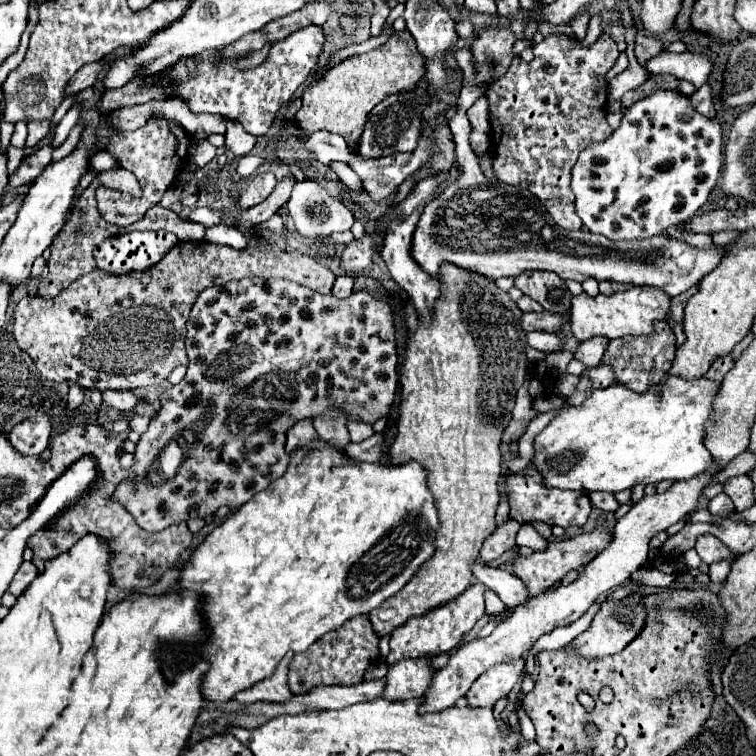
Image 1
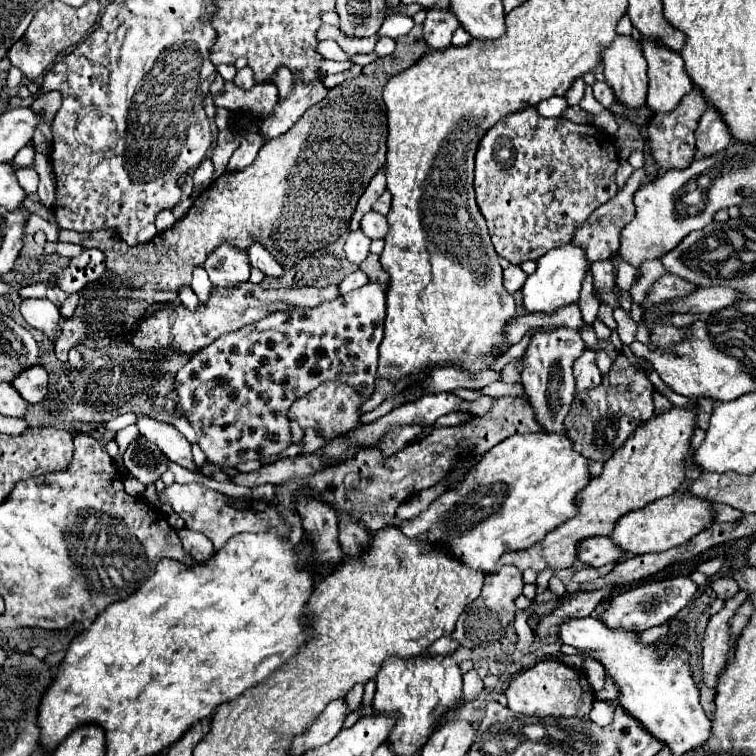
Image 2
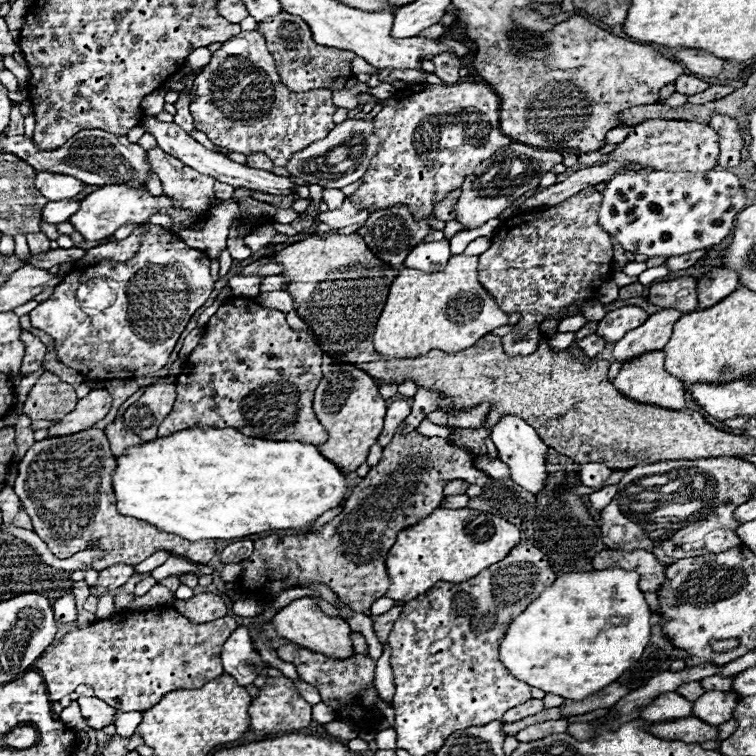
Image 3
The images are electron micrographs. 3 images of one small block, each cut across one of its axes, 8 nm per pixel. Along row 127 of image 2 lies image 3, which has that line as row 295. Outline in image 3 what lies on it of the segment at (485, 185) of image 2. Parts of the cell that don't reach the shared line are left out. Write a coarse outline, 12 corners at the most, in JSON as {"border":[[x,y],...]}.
{"border":[[588,186],[516,214],[478,278],[526,356],[542,320],[596,298],[614,250]]}

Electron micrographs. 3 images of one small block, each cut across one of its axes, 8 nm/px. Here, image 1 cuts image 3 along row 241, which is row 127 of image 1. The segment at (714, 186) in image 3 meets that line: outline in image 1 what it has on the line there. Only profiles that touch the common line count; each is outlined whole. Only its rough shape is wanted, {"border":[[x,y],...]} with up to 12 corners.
{"border":[[690,96],[634,102],[572,168],[576,214],[610,240],[702,210],[722,126]]}

